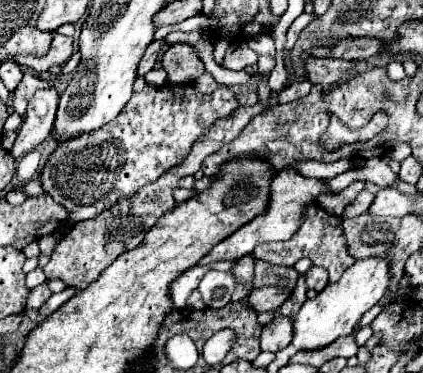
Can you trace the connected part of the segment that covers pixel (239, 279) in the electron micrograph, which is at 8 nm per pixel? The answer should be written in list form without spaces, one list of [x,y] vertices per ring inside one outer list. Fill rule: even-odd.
[[[246,254],[240,260],[236,260],[236,264],[230,268],[230,272],[234,274],[236,280],[236,288],[232,294],[232,302],[244,300],[244,296],[248,294],[248,290],[252,290],[252,278],[254,278],[254,256]]]

